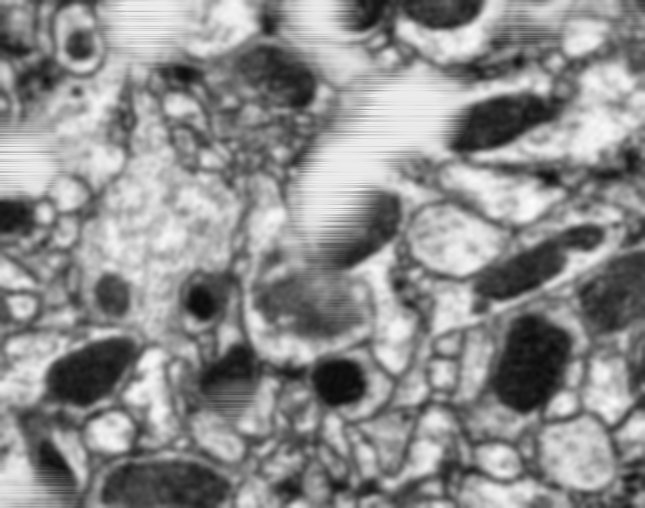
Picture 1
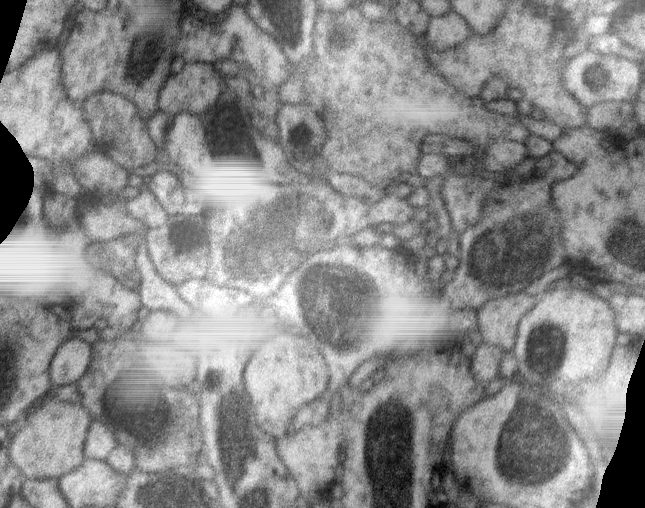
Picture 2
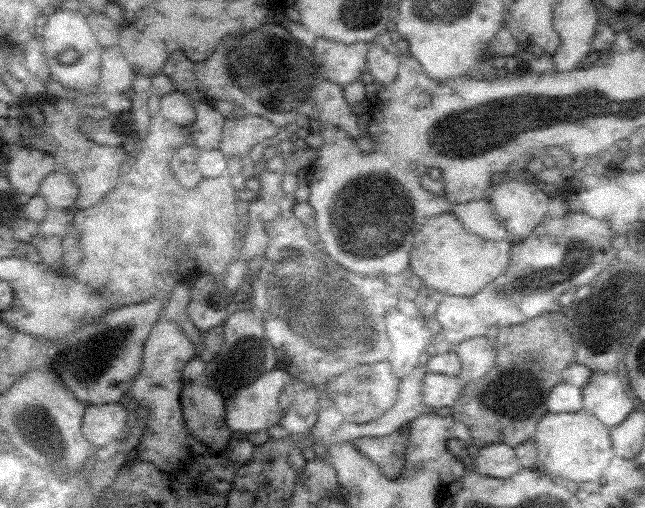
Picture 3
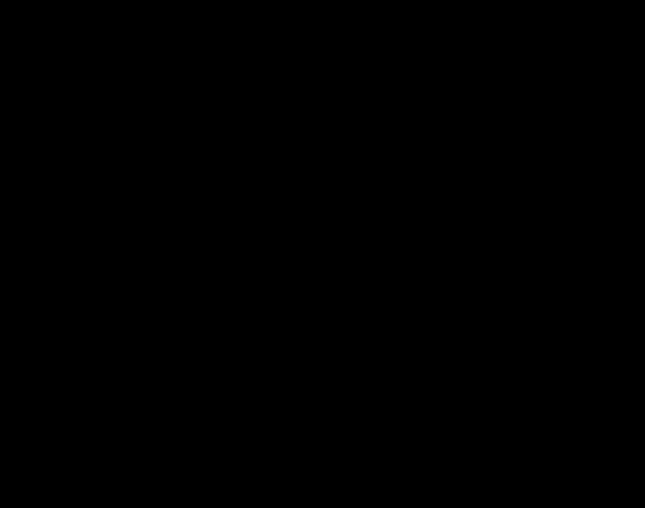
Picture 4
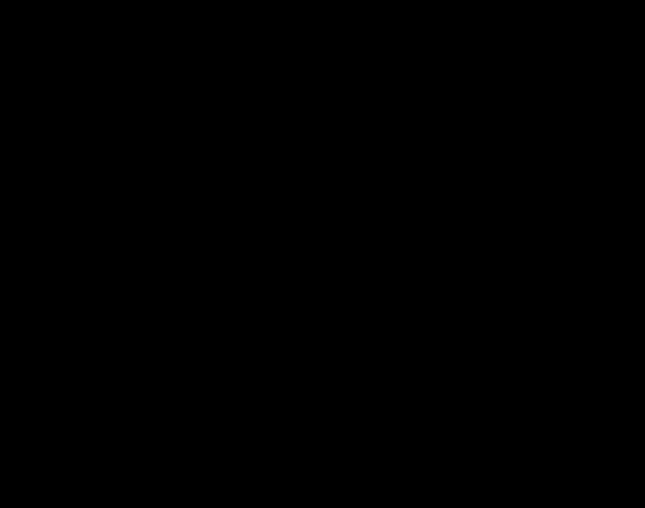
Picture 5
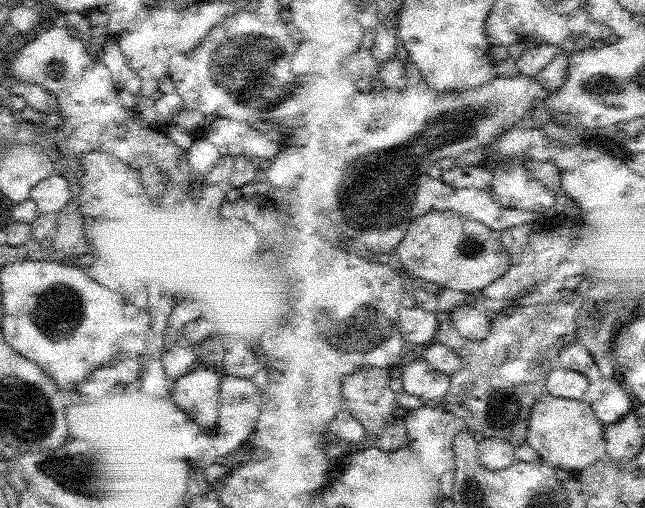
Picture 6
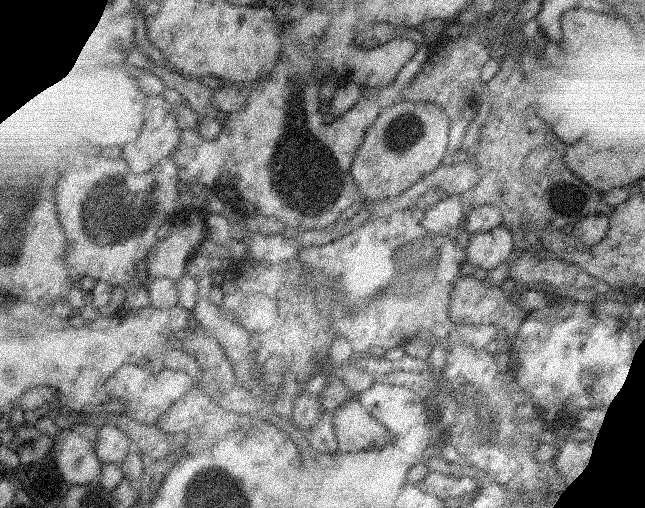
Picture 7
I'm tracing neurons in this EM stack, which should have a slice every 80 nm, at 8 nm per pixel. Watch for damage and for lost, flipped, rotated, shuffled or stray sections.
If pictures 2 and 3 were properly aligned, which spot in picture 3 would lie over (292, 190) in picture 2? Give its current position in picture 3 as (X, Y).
(267, 296)

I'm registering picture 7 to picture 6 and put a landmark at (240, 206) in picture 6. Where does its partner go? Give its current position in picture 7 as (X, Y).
(229, 291)

